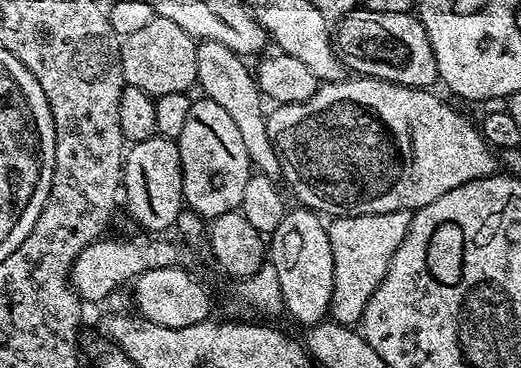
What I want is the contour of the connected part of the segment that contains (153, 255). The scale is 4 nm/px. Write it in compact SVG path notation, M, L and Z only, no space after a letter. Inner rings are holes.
M101 238L78 253L72 264L70 283L81 301L104 300L119 284L135 281L146 270L159 268L191 269L196 256L191 252L189 245L180 242L180 245L171 244L168 238L152 238L148 240L108 240Z

